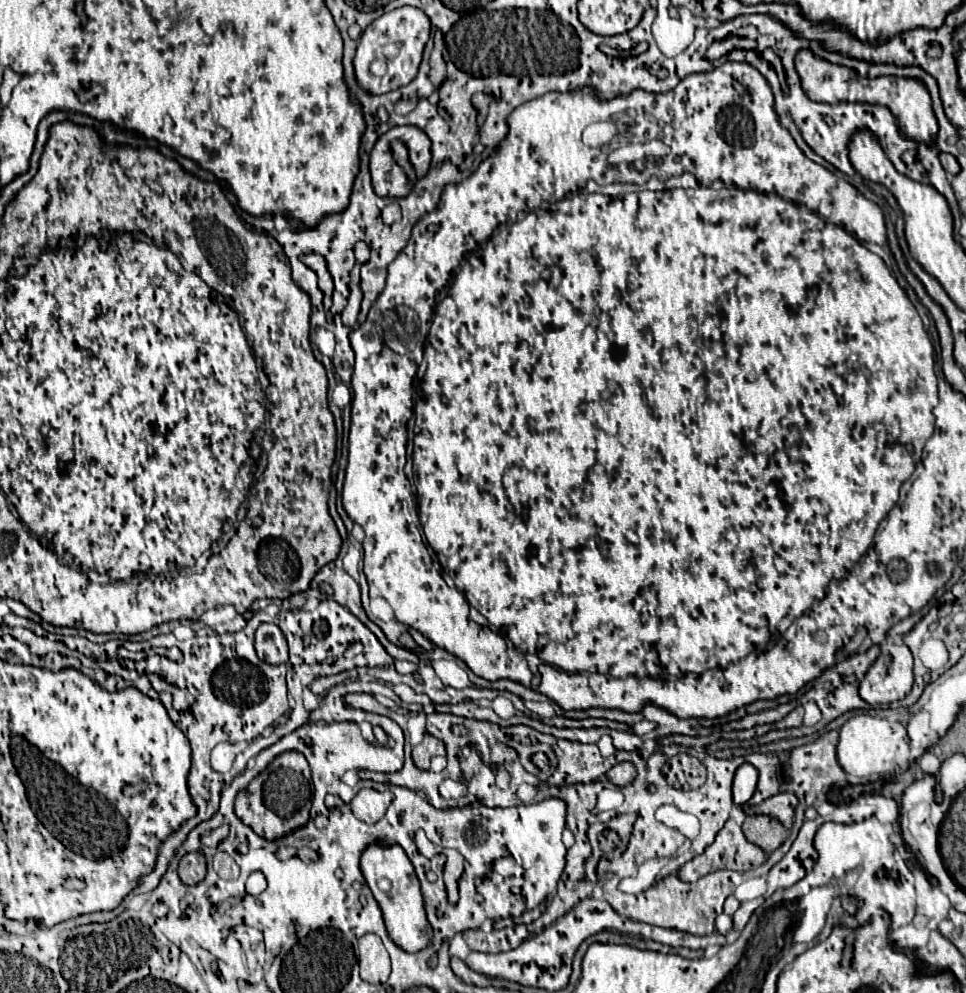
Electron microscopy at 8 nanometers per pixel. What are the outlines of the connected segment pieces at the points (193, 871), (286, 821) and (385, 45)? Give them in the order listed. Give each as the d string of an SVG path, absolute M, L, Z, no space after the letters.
M186 853L180 859L178 875L180 875L180 881L184 885L196 885L196 883L200 883L204 879L204 875L206 875L204 855L202 853Z
M286 751L278 755L266 771L262 771L246 789L236 795L236 815L244 825L252 827L256 835L268 841L282 839L308 823L312 791L312 775L306 757L298 751Z
M398 7L394 11L388 11L384 15L380 15L376 21L372 21L360 41L356 49L353 60L355 76L368 91L368 93L388 93L392 89L398 89L402 85L408 85L414 77L410 77L412 73L412 59L422 59L422 51L424 45L430 37L430 19L426 17L424 11L420 11L418 7Z

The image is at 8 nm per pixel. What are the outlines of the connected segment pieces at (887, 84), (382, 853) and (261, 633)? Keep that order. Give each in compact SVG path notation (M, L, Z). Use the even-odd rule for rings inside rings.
M798 51L796 55L796 71L800 75L802 81L802 89L804 93L812 99L812 101L822 101L822 103L836 103L836 99L840 101L866 101L866 103L874 103L874 105L884 105L892 111L892 115L898 119L898 129L902 131L902 135L906 135L906 139L914 139L916 143L932 143L934 135L938 133L938 123L932 111L932 101L930 95L926 91L926 87L918 81L918 79L900 79L900 77L878 77L878 79L860 79L854 71L840 67L840 65L832 65L826 63L818 57L814 57L810 51Z
M370 845L362 855L360 867L362 867L362 873L366 877L368 887L374 893L374 899L378 901L378 905L384 913L384 921L386 921L386 929L388 929L390 939L407 952L415 953L424 949L430 943L434 933L432 933L432 927L426 919L418 877L414 873L410 859L402 851L402 847L398 847L398 845L396 847L394 845L392 847ZM378 879L388 879L390 889L388 891L378 889Z
M260 623L255 632L254 646L258 657L272 665L286 663L289 657L286 637L274 623Z

